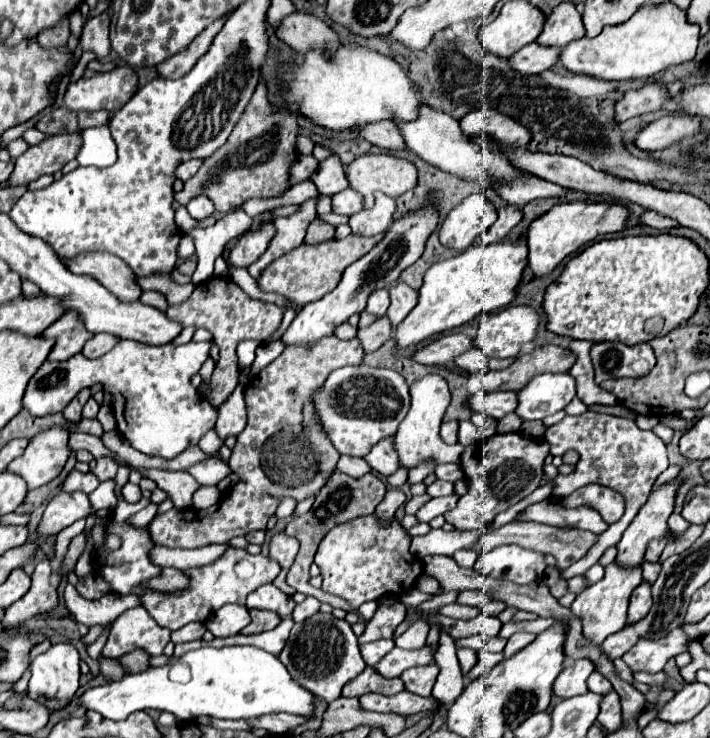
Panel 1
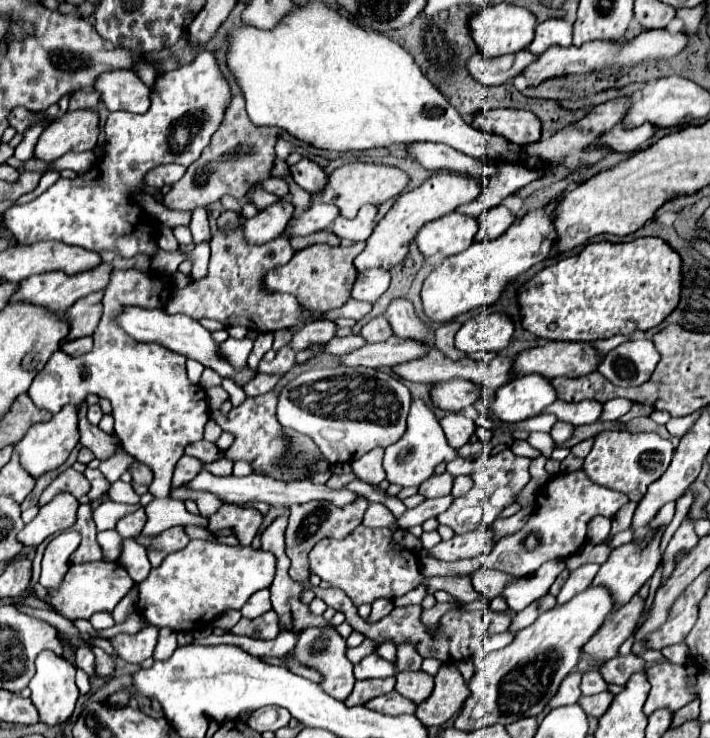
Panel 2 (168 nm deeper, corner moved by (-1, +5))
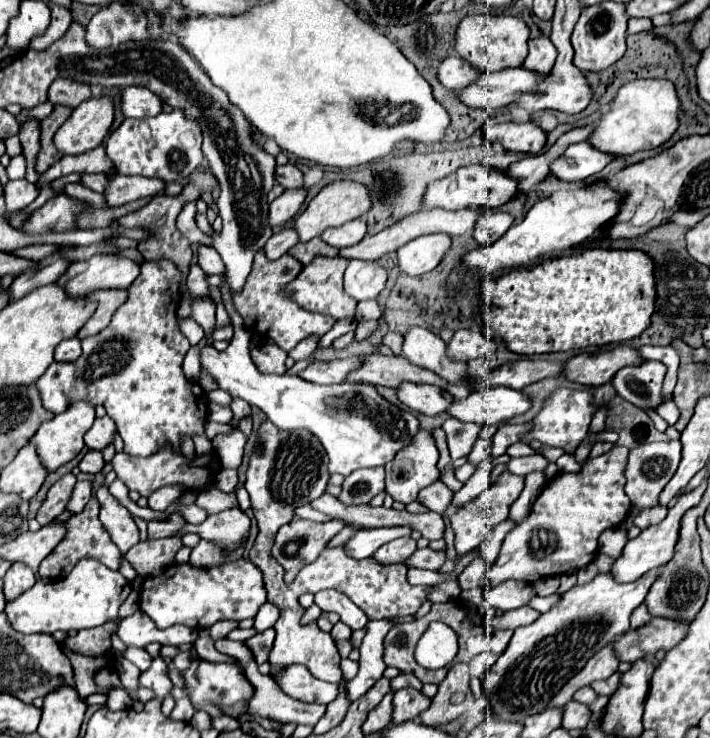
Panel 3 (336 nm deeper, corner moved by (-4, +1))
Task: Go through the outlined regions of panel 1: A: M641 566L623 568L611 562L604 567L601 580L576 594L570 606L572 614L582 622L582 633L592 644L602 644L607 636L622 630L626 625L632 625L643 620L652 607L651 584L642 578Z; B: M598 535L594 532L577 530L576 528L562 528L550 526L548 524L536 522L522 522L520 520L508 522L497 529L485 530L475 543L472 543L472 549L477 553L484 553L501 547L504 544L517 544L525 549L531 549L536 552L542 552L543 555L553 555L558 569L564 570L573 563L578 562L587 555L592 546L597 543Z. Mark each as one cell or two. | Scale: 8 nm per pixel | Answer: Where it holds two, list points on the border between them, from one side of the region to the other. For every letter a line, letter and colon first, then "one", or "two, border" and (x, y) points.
A: two, border (644, 581), (630, 594), (626, 611), (626, 624)
B: one

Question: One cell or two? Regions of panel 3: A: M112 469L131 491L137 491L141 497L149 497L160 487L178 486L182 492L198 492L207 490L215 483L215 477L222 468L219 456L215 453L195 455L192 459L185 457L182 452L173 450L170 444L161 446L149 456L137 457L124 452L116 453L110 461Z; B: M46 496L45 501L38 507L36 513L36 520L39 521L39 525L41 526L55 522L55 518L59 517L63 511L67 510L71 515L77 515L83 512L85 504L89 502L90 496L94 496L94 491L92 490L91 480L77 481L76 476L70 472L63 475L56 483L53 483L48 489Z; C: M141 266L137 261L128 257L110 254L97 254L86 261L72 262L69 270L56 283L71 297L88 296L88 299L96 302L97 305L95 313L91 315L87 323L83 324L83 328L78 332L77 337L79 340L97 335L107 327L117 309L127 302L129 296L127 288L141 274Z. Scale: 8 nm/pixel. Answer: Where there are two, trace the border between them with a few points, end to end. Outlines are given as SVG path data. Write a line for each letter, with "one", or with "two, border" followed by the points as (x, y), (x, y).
A: one
B: two, border (77, 481), (72, 486), (72, 491), (65, 503), (64, 507), (66, 509)
C: two, border (126, 289), (101, 288), (93, 290), (87, 295)

